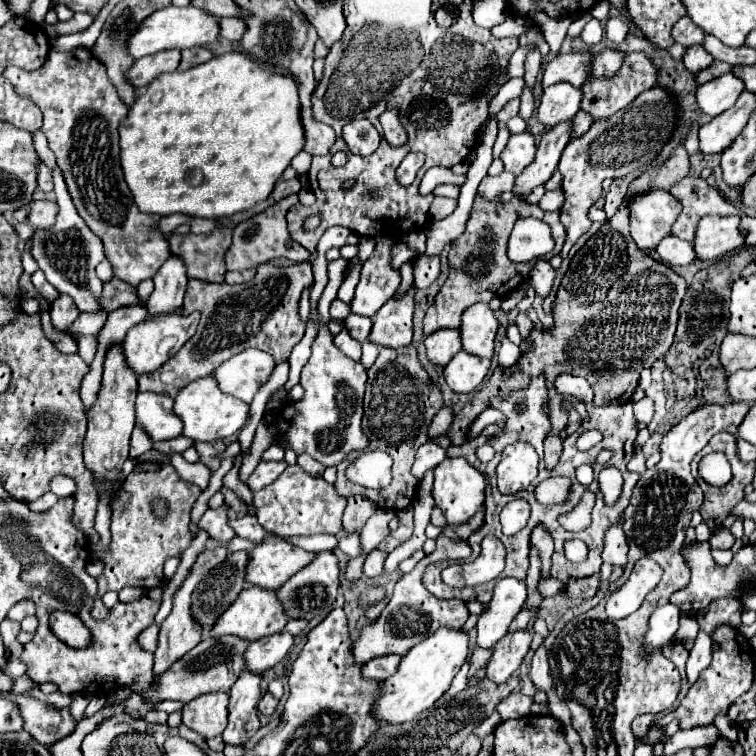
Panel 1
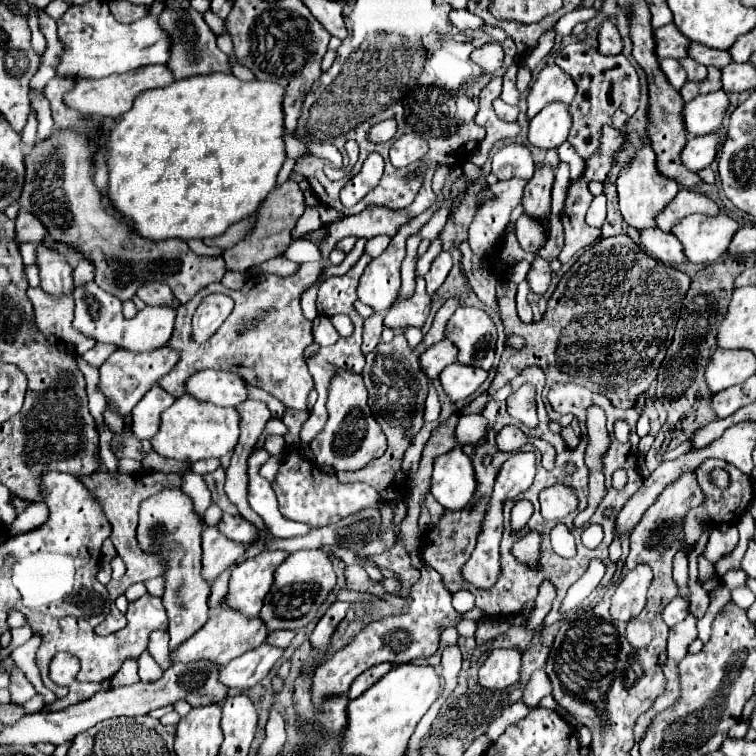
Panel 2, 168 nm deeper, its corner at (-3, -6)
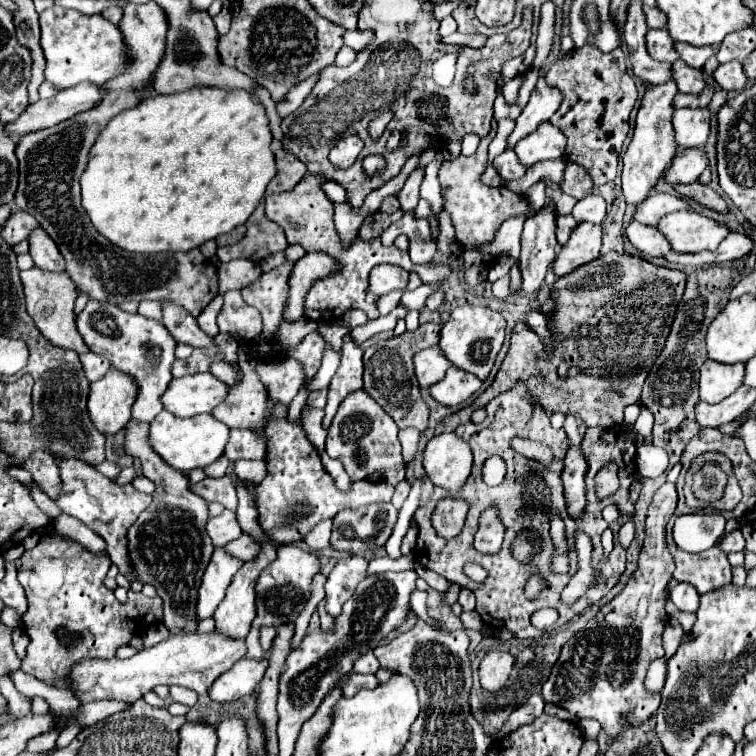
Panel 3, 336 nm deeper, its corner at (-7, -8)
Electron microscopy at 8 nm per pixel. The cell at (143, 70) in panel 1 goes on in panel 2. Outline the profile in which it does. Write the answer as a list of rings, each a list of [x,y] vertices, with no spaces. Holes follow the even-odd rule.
[[[164,64],[144,66],[138,70],[126,72],[126,74],[112,74],[112,76],[100,78],[100,80],[76,80],[76,86],[64,94],[64,104],[82,114],[120,118],[122,114],[126,114],[132,108],[132,102],[140,92],[170,86],[172,82],[174,82],[174,76]]]

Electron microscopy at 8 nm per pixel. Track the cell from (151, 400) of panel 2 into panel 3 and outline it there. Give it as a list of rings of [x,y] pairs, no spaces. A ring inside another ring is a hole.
[[[90,300],[86,308],[78,314],[76,328],[92,352],[108,358],[112,366],[126,370],[130,376],[134,376],[134,380],[138,380],[140,392],[132,408],[132,420],[138,424],[150,424],[154,416],[162,412],[160,398],[172,380],[170,366],[174,362],[176,340],[170,336],[170,332],[166,332],[166,326],[160,320],[144,318],[140,314],[128,314],[114,304]]]

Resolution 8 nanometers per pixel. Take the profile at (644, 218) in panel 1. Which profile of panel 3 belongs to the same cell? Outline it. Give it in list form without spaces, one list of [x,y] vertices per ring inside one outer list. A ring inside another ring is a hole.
[[[666,82],[658,86],[650,86],[646,90],[646,96],[642,98],[638,116],[636,116],[636,128],[632,142],[624,154],[624,168],[622,168],[622,192],[626,196],[626,204],[642,204],[658,180],[666,174],[670,168],[678,148],[674,142],[674,128],[672,128],[672,112],[674,112],[674,96],[678,94],[676,82]]]

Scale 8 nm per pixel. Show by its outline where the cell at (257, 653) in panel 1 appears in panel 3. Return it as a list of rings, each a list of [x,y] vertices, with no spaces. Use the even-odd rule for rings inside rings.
[[[242,658],[210,686],[208,694],[216,702],[234,702],[238,698],[250,696],[254,688],[260,684],[266,668],[268,658],[264,660]]]

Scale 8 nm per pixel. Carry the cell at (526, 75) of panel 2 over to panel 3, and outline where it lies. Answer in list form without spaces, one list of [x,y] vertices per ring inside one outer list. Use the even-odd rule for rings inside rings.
[[[521,75],[516,76],[505,84],[502,93],[507,103],[513,104],[516,101],[519,89],[524,81],[525,76]]]

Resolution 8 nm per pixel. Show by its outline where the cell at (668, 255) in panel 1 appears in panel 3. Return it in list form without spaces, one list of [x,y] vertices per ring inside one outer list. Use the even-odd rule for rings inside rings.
[[[632,220],[628,224],[626,236],[638,248],[638,252],[644,256],[666,256],[672,250],[670,242],[666,240],[666,236],[658,228],[640,224],[636,220]]]

